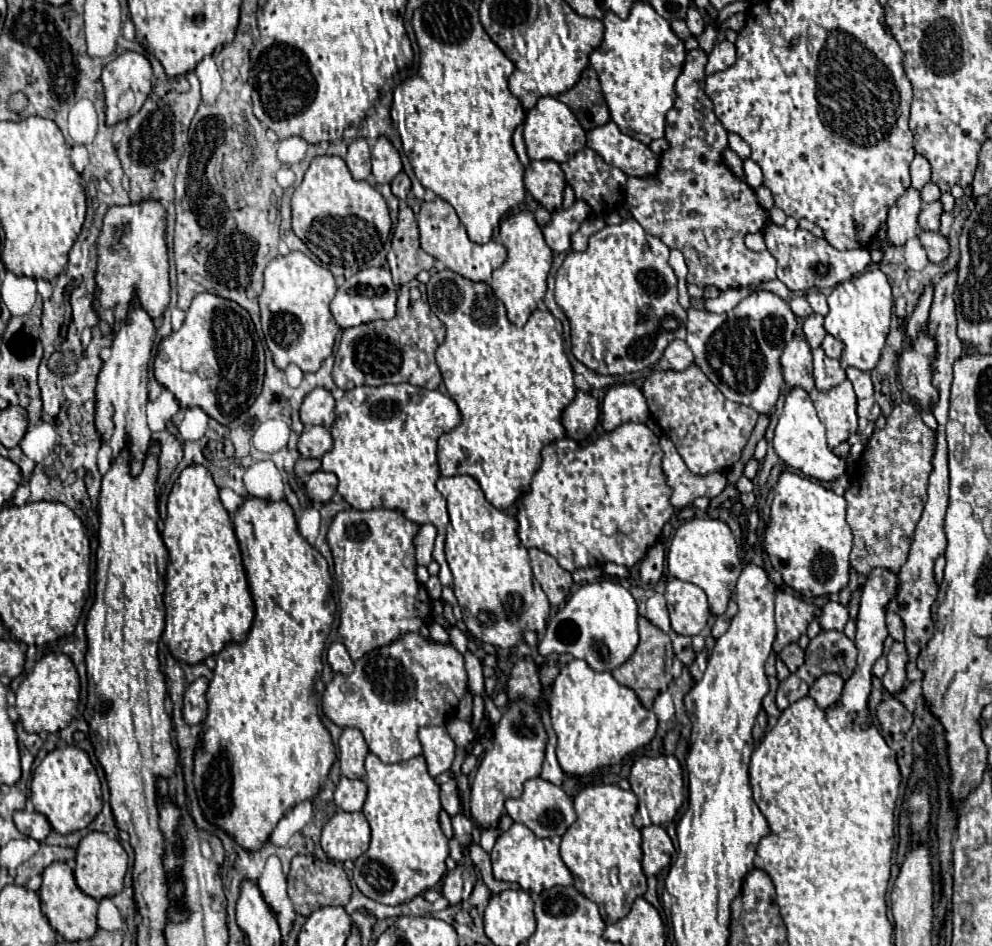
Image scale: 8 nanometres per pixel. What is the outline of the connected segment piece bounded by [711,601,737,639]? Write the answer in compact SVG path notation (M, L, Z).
M731 601L729 603L729 607L727 607L727 611L723 613L723 615L717 615L715 619L713 619L713 625L711 625L711 637L721 637L725 631L727 631L727 627L729 627L729 621L733 619L733 615L737 613L737 605L735 605L735 601Z

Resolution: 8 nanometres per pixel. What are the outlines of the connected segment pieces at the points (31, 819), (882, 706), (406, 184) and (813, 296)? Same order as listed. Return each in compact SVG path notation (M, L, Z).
M21 809L21 811L17 811L17 813L13 815L13 821L15 821L17 829L19 829L23 835L33 837L33 839L37 839L37 841L43 841L43 839L49 835L49 831L51 831L51 825L49 825L49 821L45 819L45 815L37 813L37 811L29 813L29 811Z
M895 697L879 703L879 707L877 707L877 719L881 723L881 729L889 731L893 735L895 733L907 733L911 729L911 723L913 723L913 715Z
M401 171L393 181L391 181L391 190L395 197L399 197L401 201L407 199L407 193L411 191L411 181L409 177L405 175L405 171Z
M809 291L809 293L807 293L807 301L809 301L809 305L811 305L811 309L813 309L815 313L819 313L819 315L827 315L827 313L829 313L829 309L827 309L827 299L825 299L823 293L819 293L819 291Z

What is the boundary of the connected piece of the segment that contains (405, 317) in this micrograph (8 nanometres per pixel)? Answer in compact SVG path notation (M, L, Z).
M412 280L401 287L395 319L371 321L357 329L343 331L333 367L333 381L339 389L347 391L349 387L359 387L359 385L383 385L383 383L401 383L401 381L425 389L437 389L443 383L439 367L435 363L435 349L445 339L445 325L431 311L423 285L417 285L421 297L411 299L409 291L413 284L422 283Z

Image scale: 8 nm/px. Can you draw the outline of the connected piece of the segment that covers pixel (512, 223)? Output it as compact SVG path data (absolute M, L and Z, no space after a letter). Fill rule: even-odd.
M521 211L517 215L509 215L507 219L503 219L501 243L507 247L507 259L501 267L493 271L491 287L507 307L509 321L517 327L523 327L547 291L547 273L551 269L553 251L547 247L541 227L537 225L531 211Z

